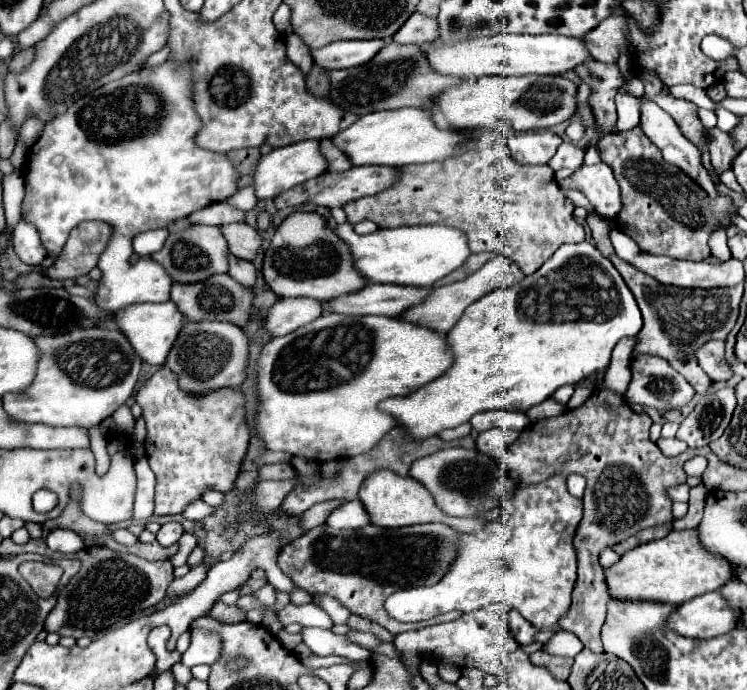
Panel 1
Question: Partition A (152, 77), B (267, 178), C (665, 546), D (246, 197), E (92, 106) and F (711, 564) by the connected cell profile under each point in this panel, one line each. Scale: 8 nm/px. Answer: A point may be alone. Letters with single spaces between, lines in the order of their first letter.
A E
B
C F
D

